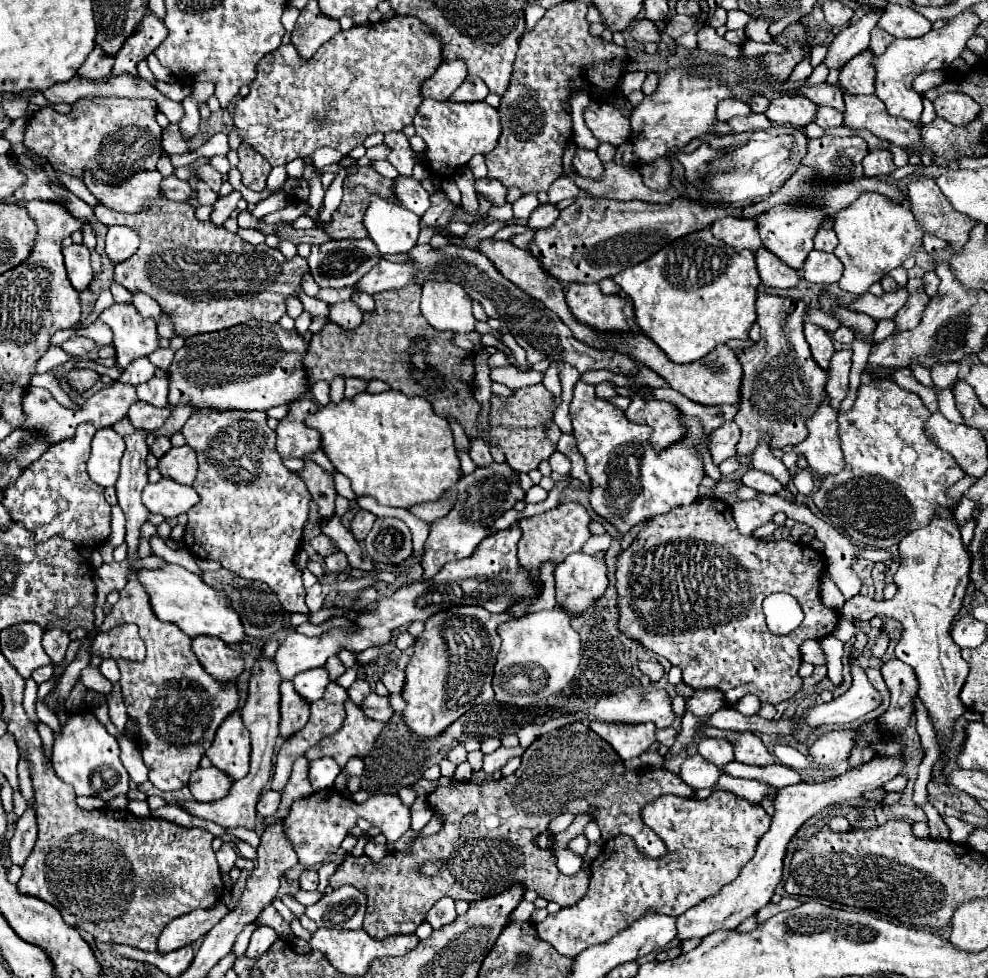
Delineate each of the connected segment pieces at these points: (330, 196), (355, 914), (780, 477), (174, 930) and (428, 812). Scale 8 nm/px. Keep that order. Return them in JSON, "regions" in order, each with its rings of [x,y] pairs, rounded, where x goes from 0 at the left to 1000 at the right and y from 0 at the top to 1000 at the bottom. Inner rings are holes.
{"regions":[[[[349,173],[339,181],[335,190],[330,195],[327,206],[327,216],[324,218],[324,231],[328,233],[335,225],[336,219],[343,212],[347,200],[347,186],[350,181]]],[[[347,905],[335,915],[329,915],[319,925],[309,927],[309,936],[331,950],[365,950],[371,929],[371,917],[355,907]]],[[[770,449],[770,457],[762,461],[762,480],[782,486],[790,496],[799,494],[799,482],[790,469],[784,469],[778,459],[778,449]]],[[[220,923],[220,927],[214,929],[199,929],[195,934],[189,934],[181,940],[175,940],[161,958],[161,974],[175,972],[179,968],[187,968],[191,964],[197,964],[205,956],[210,956],[220,942],[224,942],[232,934],[228,923]]],[[[424,815],[416,825],[416,850],[426,850],[436,835],[438,835],[438,827],[432,823],[430,815]]]]}

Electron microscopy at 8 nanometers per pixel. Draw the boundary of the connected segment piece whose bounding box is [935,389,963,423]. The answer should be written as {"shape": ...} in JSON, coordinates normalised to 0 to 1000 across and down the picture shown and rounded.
{"shape":[[[946,398],[948,404],[950,404],[950,420],[965,433],[975,433],[975,426],[973,422],[969,420],[967,416],[967,408],[965,408],[965,402],[961,398]]]}

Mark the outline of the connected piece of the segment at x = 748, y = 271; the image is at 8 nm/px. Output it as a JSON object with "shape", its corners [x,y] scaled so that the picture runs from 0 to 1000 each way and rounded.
{"shape":[[[718,234],[697,238],[669,257],[665,257],[655,267],[637,273],[620,283],[620,287],[639,304],[643,312],[645,332],[649,338],[681,369],[687,373],[705,369],[722,359],[724,353],[738,347],[756,347],[760,332],[764,330],[764,308],[766,293],[770,289],[764,261],[760,257],[744,257],[736,248],[722,242]]]}

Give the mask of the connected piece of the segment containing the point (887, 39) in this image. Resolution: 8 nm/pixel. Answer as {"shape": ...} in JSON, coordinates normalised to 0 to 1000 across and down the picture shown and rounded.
{"shape":[[[886,28],[886,30],[882,32],[882,46],[880,46],[880,48],[882,48],[882,52],[884,52],[886,56],[892,56],[902,42],[904,42],[904,38],[902,38],[898,32]]]}

